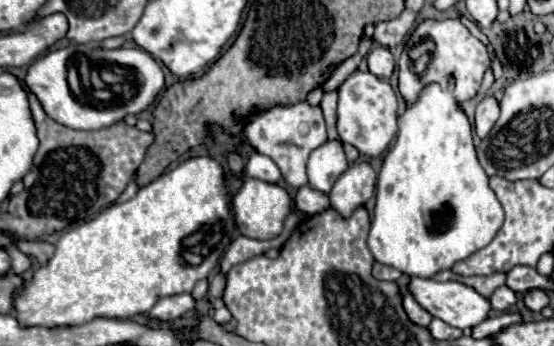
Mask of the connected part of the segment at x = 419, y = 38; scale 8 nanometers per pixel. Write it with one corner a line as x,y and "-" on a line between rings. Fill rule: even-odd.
424,19
418,23
410,39
406,41
406,47
398,61
398,89
406,101
406,105
412,105
418,101
420,91
430,83
440,83
442,87
450,85
450,79
454,79
452,95
456,103
464,103
472,99
482,83
484,73
490,67
488,49
480,39
476,39
458,19
446,19
446,21
434,21

